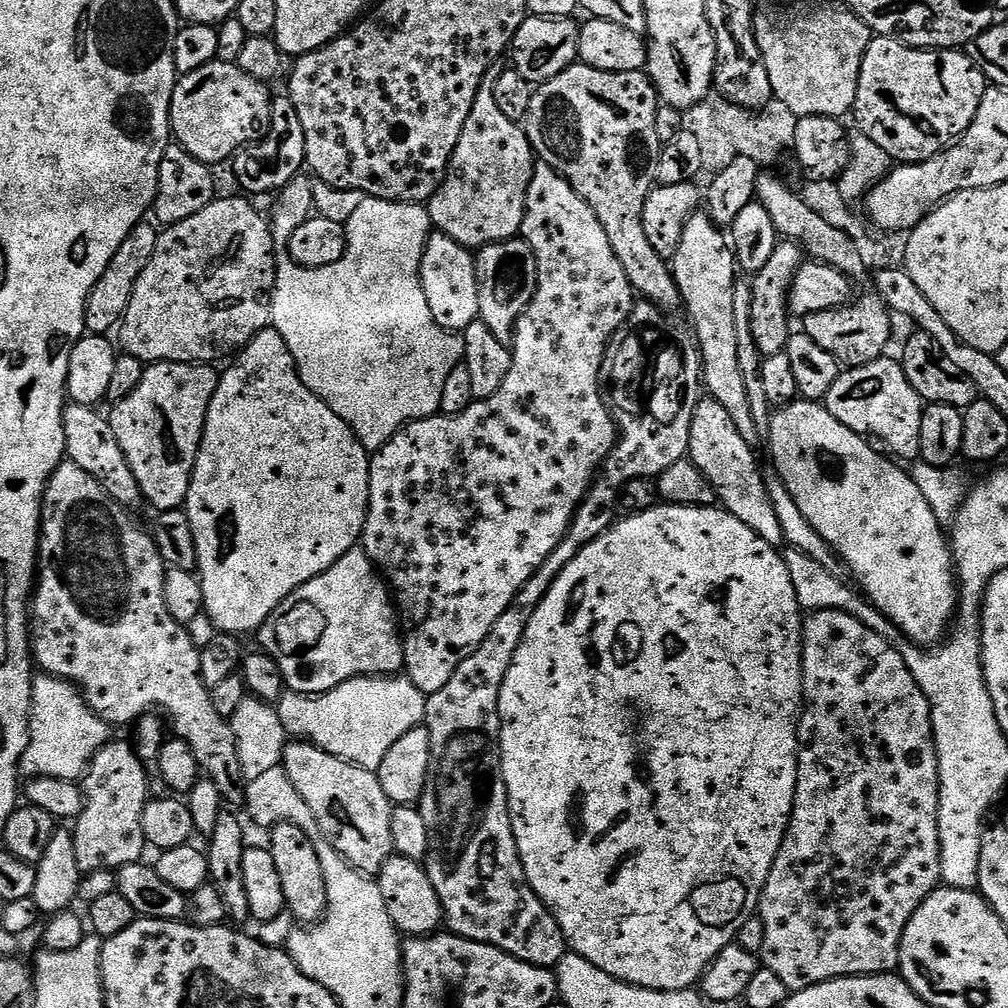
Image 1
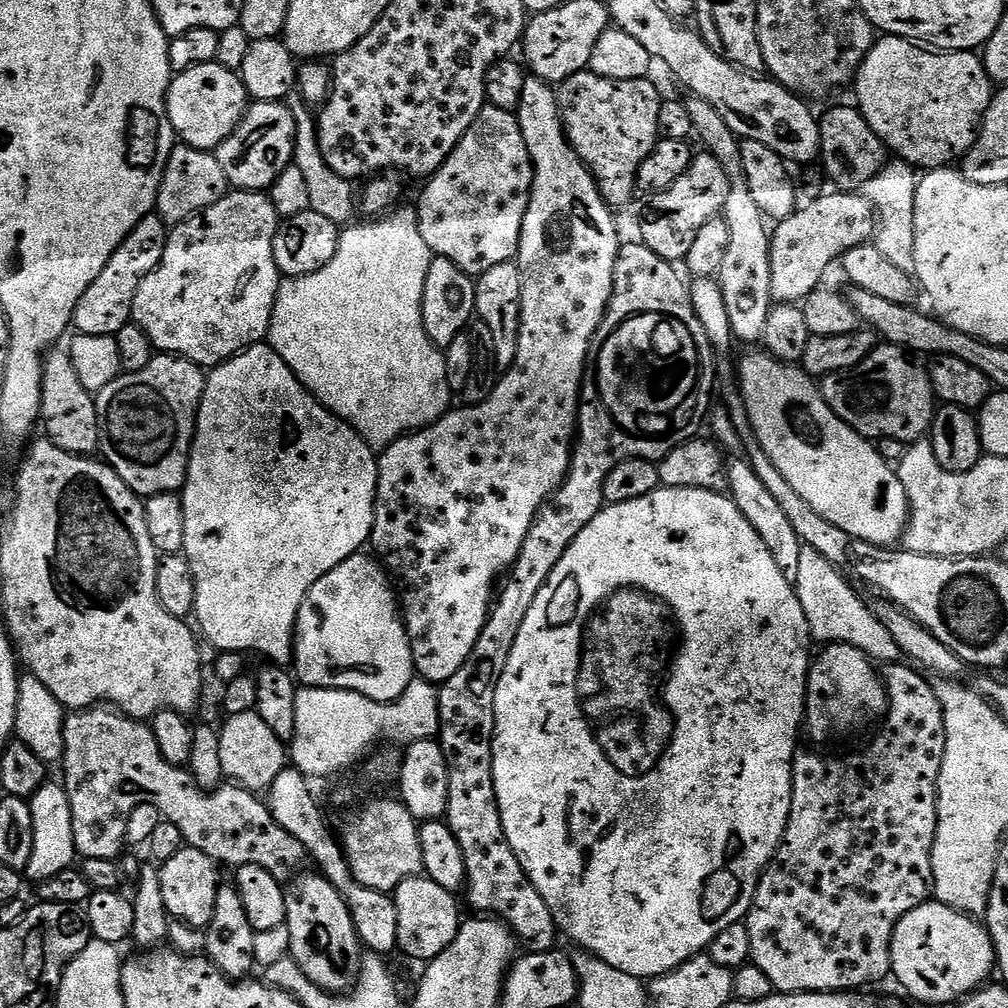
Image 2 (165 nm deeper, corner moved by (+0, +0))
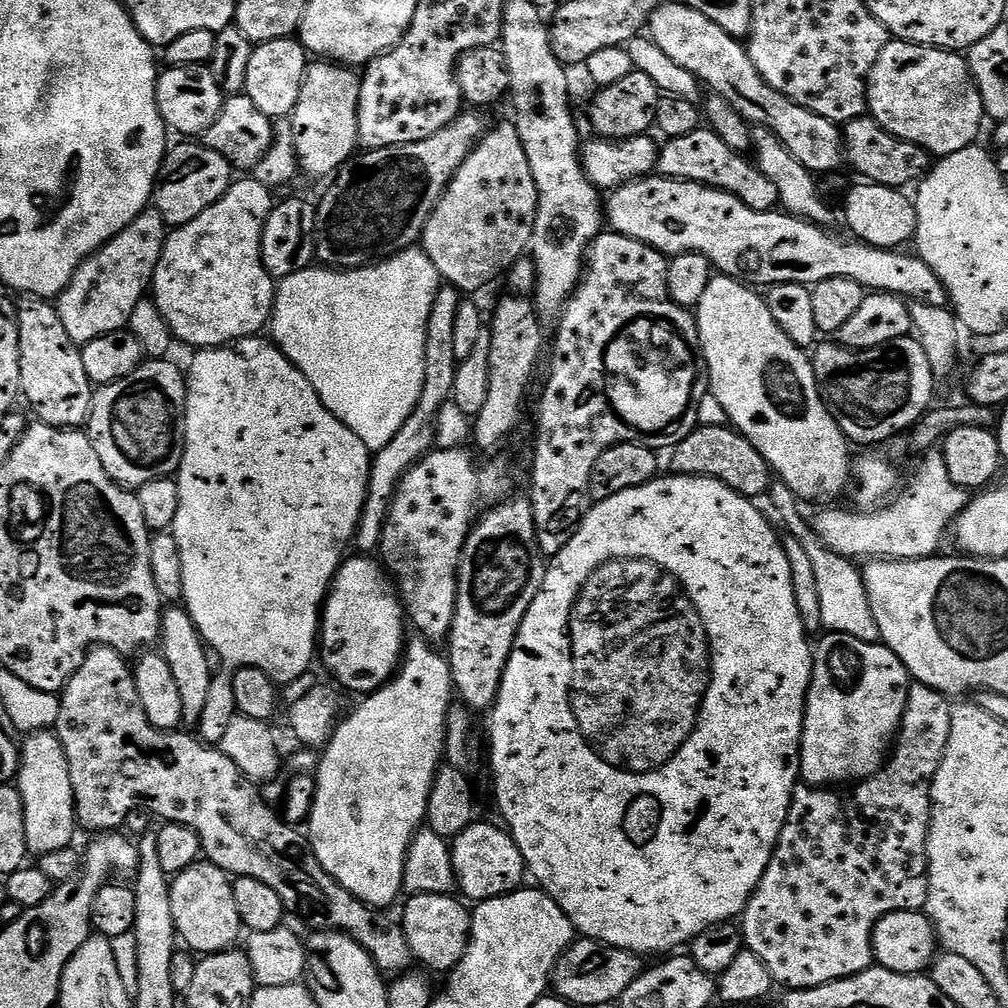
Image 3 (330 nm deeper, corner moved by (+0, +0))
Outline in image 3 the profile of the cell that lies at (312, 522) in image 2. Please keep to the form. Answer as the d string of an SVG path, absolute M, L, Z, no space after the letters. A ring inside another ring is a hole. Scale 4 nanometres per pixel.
M250 336L247 340L237 340L231 346L197 351L193 356L196 357L192 365L186 368L188 397L184 411L184 453L180 471L174 477L178 486L178 518L174 518L170 529L182 554L182 604L191 614L205 645L215 655L217 652L229 664L229 669L257 668L277 686L292 684L302 679L312 659L317 659L322 609L330 585L336 579L336 571L346 559L344 551L348 544L350 548L356 534L368 493L373 453L369 452L362 438L354 434L354 430L326 410L322 398L318 398L314 386L310 386L302 370L295 368L271 339Z

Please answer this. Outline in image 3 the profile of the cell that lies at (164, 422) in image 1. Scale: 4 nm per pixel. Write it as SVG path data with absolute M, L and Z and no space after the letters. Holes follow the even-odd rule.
M168 358L162 360L145 359L140 368L134 370L134 374L130 374L113 384L97 387L92 394L92 409L86 425L88 437L94 446L94 451L98 453L98 459L102 461L106 474L110 474L110 478L115 484L120 484L129 490L138 490L142 486L146 486L146 482L154 482L154 478L175 477L176 473L180 471L180 463L184 453L184 411L186 410L186 398L188 397L188 381L185 369L183 367L179 368L176 364L171 364L170 361L171 359Z

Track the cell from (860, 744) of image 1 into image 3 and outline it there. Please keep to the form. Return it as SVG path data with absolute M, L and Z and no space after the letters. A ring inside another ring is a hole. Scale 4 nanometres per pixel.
M913 683L908 689L904 720L900 724L900 731L894 740L894 751L879 772L869 776L866 780L859 781L847 790L833 790L828 786L798 786L793 790L790 810L786 822L782 826L780 841L776 844L774 854L742 913L744 947L747 951L758 954L758 958L762 958L762 962L766 962L766 970L770 970L773 981L777 985L785 984L783 987L788 990L813 988L814 986L822 986L826 982L850 978L862 970L873 967L872 935L878 922L882 918L886 918L886 914L918 912L927 905L928 831L932 821L932 783L938 774L942 754L946 754L946 742L950 742L951 717L952 704L949 697L925 684Z

